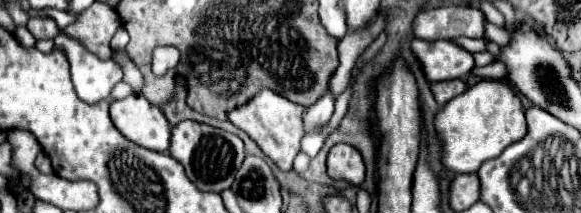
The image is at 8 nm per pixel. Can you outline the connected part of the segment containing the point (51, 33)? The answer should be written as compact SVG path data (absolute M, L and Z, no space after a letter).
M31 17L27 29L33 33L33 37L37 41L41 41L41 39L55 39L57 33L59 33L59 29L55 27L55 23L51 19L35 19L35 17Z

